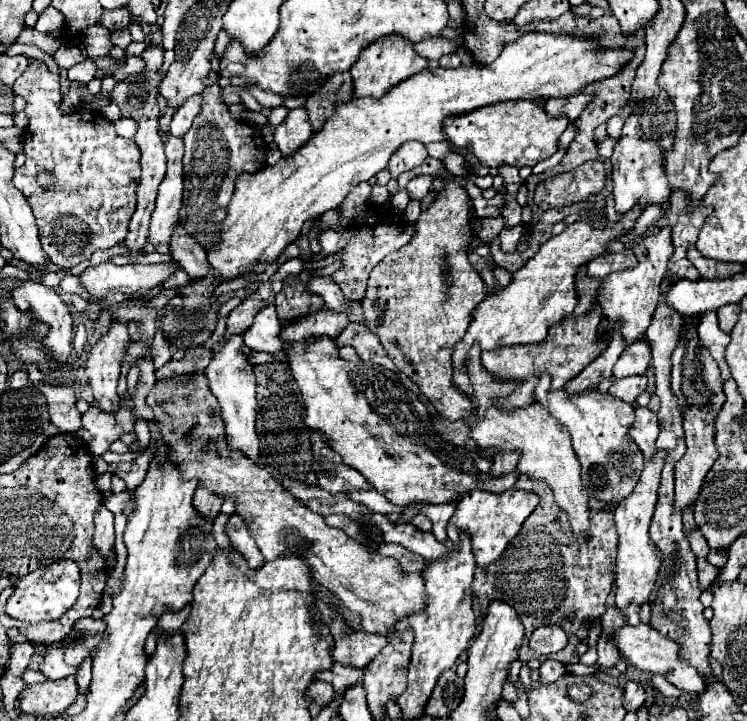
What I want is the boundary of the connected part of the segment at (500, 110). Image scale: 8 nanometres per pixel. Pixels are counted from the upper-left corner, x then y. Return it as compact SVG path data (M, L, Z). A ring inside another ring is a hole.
M531 100L506 101L498 104L492 104L488 108L480 108L476 112L470 112L468 116L456 116L456 118L448 118L444 122L444 132L450 138L450 144L456 144L460 148L466 148L470 154L474 154L484 166L488 168L498 168L502 164L508 166L536 166L536 162L550 158L556 150L558 150L558 138L560 134L566 130L568 126L568 118L566 116L548 116L544 106L534 104Z

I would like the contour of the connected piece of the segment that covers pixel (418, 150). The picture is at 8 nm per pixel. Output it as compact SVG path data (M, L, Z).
M408 142L408 144L400 146L392 154L392 158L388 162L388 170L392 172L392 178L398 178L398 174L402 174L404 170L420 166L426 156L428 156L428 150L426 150L424 144L420 144L420 142Z

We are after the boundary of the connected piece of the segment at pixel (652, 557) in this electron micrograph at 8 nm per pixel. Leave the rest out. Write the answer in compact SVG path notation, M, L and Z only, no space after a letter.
M660 450L652 456L652 460L644 458L644 470L642 476L632 490L630 496L626 496L614 510L614 520L618 528L618 558L616 558L616 606L626 616L630 626L640 624L638 612L644 602L650 600L650 594L660 578L662 568L662 556L656 544L652 544L652 538L648 536L652 512L658 500L658 486L660 486L660 472L664 466L666 452Z

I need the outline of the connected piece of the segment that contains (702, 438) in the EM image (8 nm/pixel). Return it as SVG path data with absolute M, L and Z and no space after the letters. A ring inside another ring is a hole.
M700 348L698 352L698 358L700 358L700 368L704 372L700 372L700 378L706 382L706 386L712 390L712 398L706 406L698 406L698 408L692 408L688 406L686 412L684 412L684 432L686 432L686 454L684 458L676 464L674 472L676 472L676 496L674 496L674 504L676 504L676 510L684 512L688 506L694 506L696 502L696 496L700 494L700 488L702 488L702 482L704 482L704 476L710 472L712 464L716 462L716 444L714 444L714 436L716 436L716 428L714 428L714 422L716 422L716 416L724 404L724 392L722 392L722 378L720 378L720 370L718 370L718 364L714 362L714 358L708 354L706 348Z

